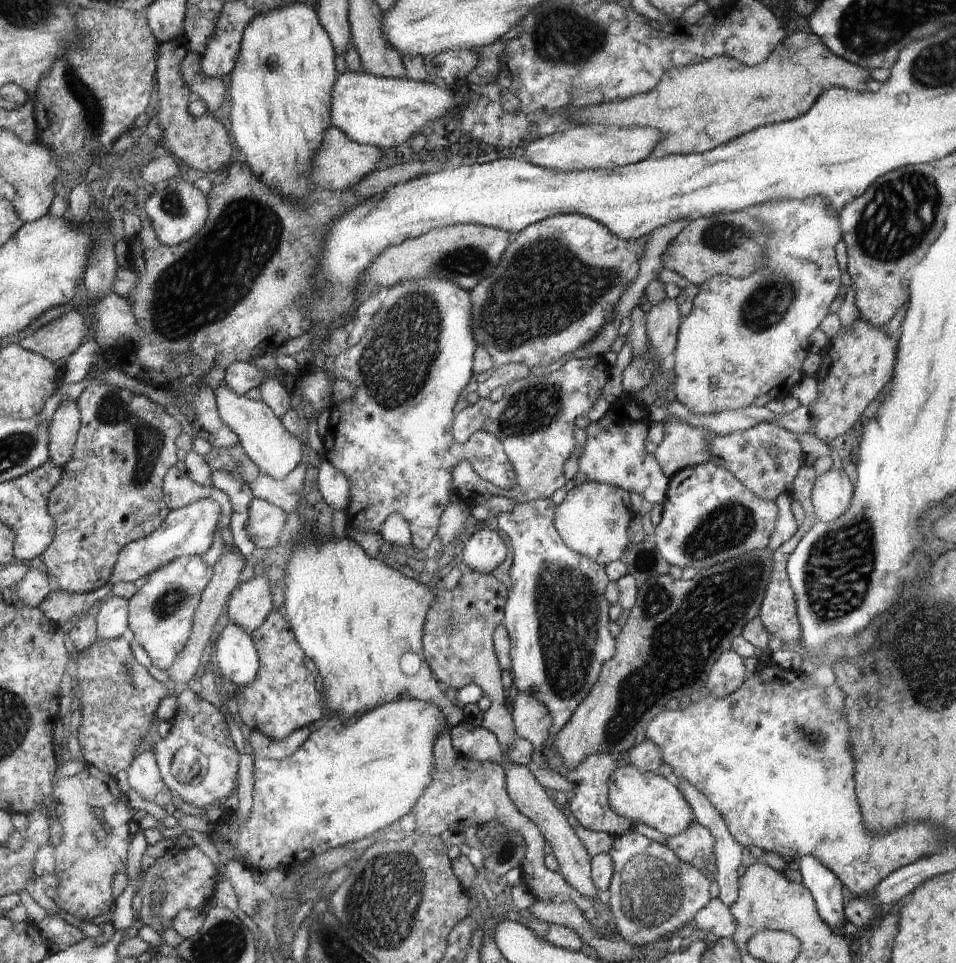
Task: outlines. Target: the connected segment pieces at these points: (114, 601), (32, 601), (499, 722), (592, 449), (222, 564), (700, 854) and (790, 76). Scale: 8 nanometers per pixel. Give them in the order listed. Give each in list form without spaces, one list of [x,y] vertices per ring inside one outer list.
[[[110,597],[99,606],[96,614],[97,636],[102,640],[116,640],[129,627],[128,602],[124,598]]]
[[[29,566],[24,580],[15,586],[13,591],[25,607],[36,608],[52,591],[50,586],[50,577],[46,572]]]
[[[474,571],[463,574],[453,589],[436,583],[432,587],[434,602],[428,608],[422,636],[425,663],[437,680],[448,684],[452,692],[470,683],[477,684],[490,698],[491,705],[483,713],[481,726],[498,738],[498,744],[504,750],[510,748],[517,735],[512,726],[513,718],[506,708],[506,692],[501,682],[501,668],[496,658],[493,636],[498,624],[503,624],[508,591],[494,574]]]
[[[624,394],[617,399],[600,420],[586,427],[585,447],[580,456],[577,455],[579,463],[573,477],[574,486],[598,481],[625,490],[628,494],[638,493],[650,504],[663,504],[670,479],[662,472],[656,457],[645,449],[650,422],[648,409],[636,402],[634,396]]]
[[[224,544],[224,552],[218,558],[218,562],[214,564],[212,580],[208,582],[208,586],[202,591],[202,596],[193,618],[190,638],[188,638],[188,642],[186,642],[182,652],[176,656],[174,664],[167,670],[167,676],[172,682],[180,684],[188,682],[198,672],[198,666],[206,661],[209,642],[215,637],[218,627],[224,620],[222,614],[225,612],[230,593],[238,584],[240,571],[244,568],[244,563],[243,555],[236,548],[231,546],[231,544]]]
[[[696,820],[686,828],[686,831],[670,838],[666,837],[666,846],[675,852],[676,856],[703,873],[708,873],[711,861],[716,865],[714,842],[716,840],[712,832]]]
[[[796,30],[791,35],[776,46],[766,62],[758,66],[750,68],[733,58],[715,56],[698,64],[670,68],[661,74],[660,82],[650,92],[632,96],[628,100],[606,102],[602,106],[586,106],[582,110],[574,110],[574,106],[570,106],[568,114],[572,116],[574,122],[586,125],[656,128],[660,130],[662,138],[656,144],[655,155],[695,155],[704,154],[758,127],[804,116],[820,98],[820,94],[826,92],[828,88],[844,88],[854,92],[867,91],[866,84],[871,79],[868,69],[838,58],[814,33]]]

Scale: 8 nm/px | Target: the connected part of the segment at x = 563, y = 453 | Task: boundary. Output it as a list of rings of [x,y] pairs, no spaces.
[[[591,355],[586,360],[572,358],[554,372],[542,376],[535,376],[530,372],[526,378],[510,382],[505,387],[502,400],[492,402],[488,398],[480,399],[476,404],[468,405],[458,412],[454,416],[451,430],[455,441],[458,444],[464,444],[472,434],[486,430],[501,441],[518,478],[516,488],[502,490],[482,480],[468,461],[460,460],[452,471],[453,486],[460,501],[474,506],[479,500],[486,500],[491,496],[502,496],[514,498],[518,502],[528,502],[536,499],[550,499],[558,488],[563,488],[567,481],[564,478],[564,463],[572,454],[577,454],[574,437],[576,418],[586,416],[590,408],[594,406],[594,402],[600,398],[602,387],[610,376],[610,370],[611,367],[604,362],[604,355]]]

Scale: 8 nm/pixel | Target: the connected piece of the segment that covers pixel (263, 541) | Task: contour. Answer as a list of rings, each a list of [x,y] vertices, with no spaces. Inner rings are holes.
[[[256,497],[250,502],[248,512],[250,512],[250,518],[248,518],[246,534],[254,542],[254,546],[256,548],[276,546],[288,517],[286,512],[282,508]]]

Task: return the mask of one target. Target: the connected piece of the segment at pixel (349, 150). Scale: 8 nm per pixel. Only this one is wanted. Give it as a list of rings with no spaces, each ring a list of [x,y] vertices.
[[[334,125],[328,128],[327,132],[318,154],[314,156],[314,170],[310,172],[310,180],[314,186],[331,191],[344,190],[358,184],[364,176],[379,169],[378,163],[383,156],[380,148],[360,144]]]

